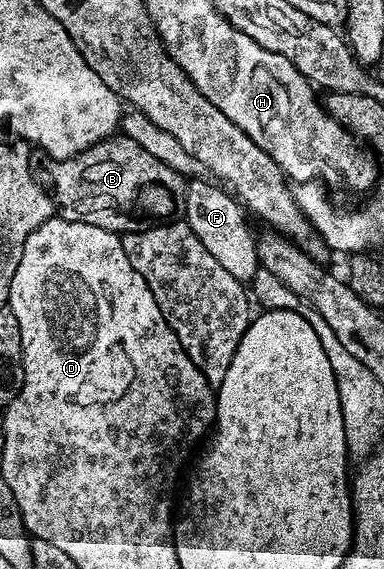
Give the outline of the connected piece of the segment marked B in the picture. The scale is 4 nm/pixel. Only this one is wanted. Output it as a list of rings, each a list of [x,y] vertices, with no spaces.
[[[114,135],[87,147],[67,159],[30,152],[31,167],[37,180],[49,191],[54,206],[64,211],[67,221],[82,221],[124,235],[139,233],[166,219],[177,219],[185,212],[187,181],[167,163],[159,163],[138,143],[124,135]]]

